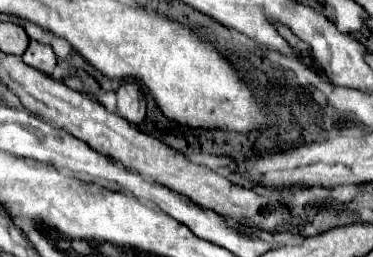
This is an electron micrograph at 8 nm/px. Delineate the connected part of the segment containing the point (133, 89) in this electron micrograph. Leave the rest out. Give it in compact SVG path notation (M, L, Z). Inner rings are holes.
M126 82L118 88L118 114L126 118L130 124L142 124L146 116L146 96L138 84Z

